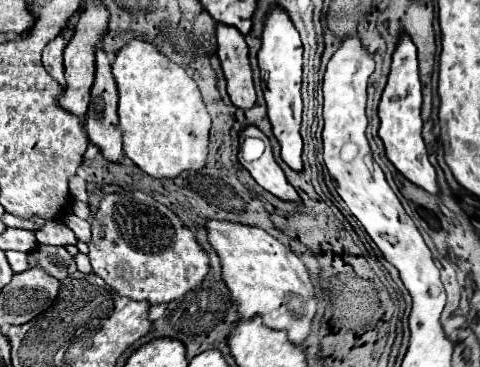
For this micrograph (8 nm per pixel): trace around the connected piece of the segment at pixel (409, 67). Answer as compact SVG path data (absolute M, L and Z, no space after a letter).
M402 36L398 42L398 48L392 58L392 70L388 74L388 84L384 88L380 106L378 106L378 116L380 116L380 130L378 136L384 142L386 148L386 158L394 164L394 168L408 178L412 184L420 186L428 194L440 196L440 186L436 180L436 170L428 160L428 152L422 140L422 118L420 118L420 108L422 108L422 86L420 86L420 76L418 76L418 60L416 60L416 46L410 42L408 36Z

